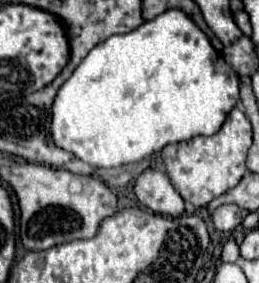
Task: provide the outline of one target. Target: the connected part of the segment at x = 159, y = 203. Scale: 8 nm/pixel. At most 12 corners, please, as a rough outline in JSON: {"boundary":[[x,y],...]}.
{"boundary":[[146,169],[134,183],[142,205],[180,217],[184,199],[162,171]]}

